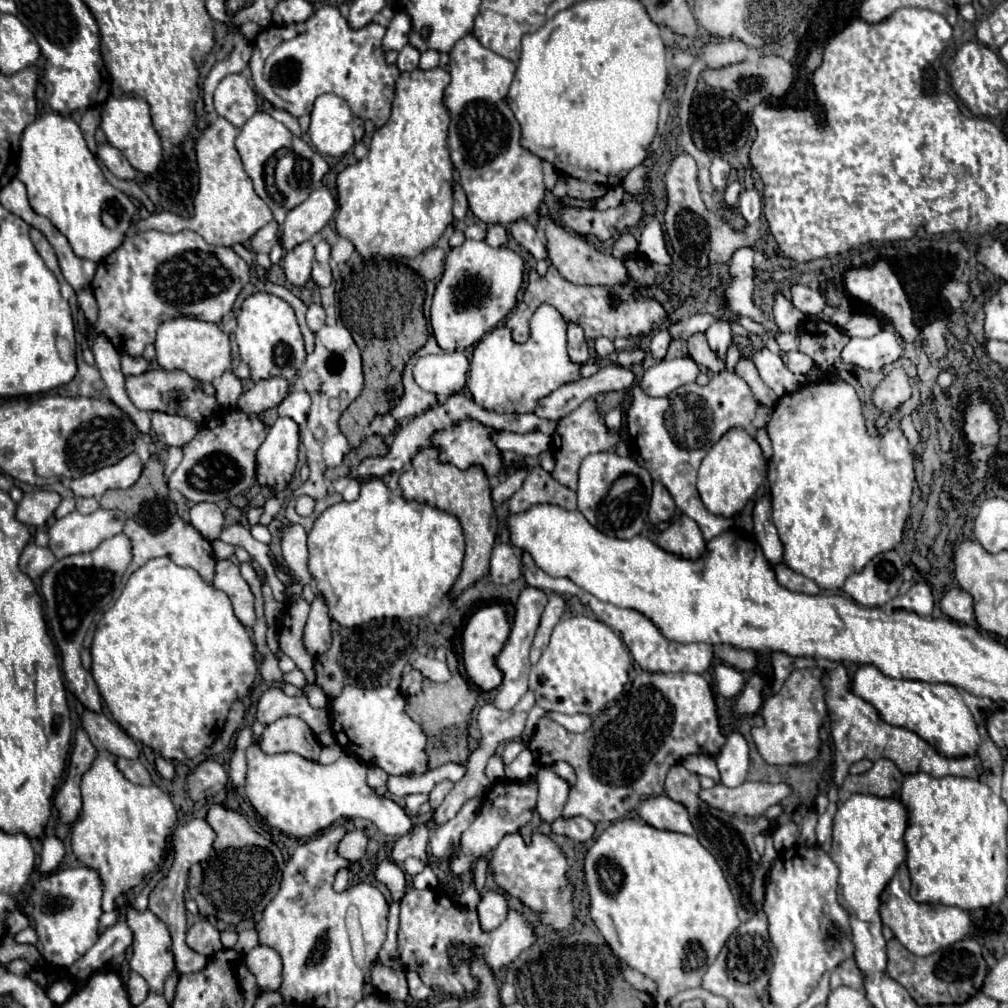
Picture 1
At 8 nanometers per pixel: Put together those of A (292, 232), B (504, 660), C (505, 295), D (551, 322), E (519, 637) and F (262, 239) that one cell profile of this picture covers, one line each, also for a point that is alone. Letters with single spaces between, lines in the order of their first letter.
A
B E
C
D
F

